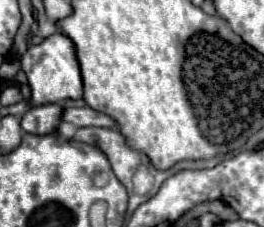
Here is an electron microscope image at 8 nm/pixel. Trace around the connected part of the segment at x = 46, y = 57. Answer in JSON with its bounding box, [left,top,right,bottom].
[20,33,82,105]

